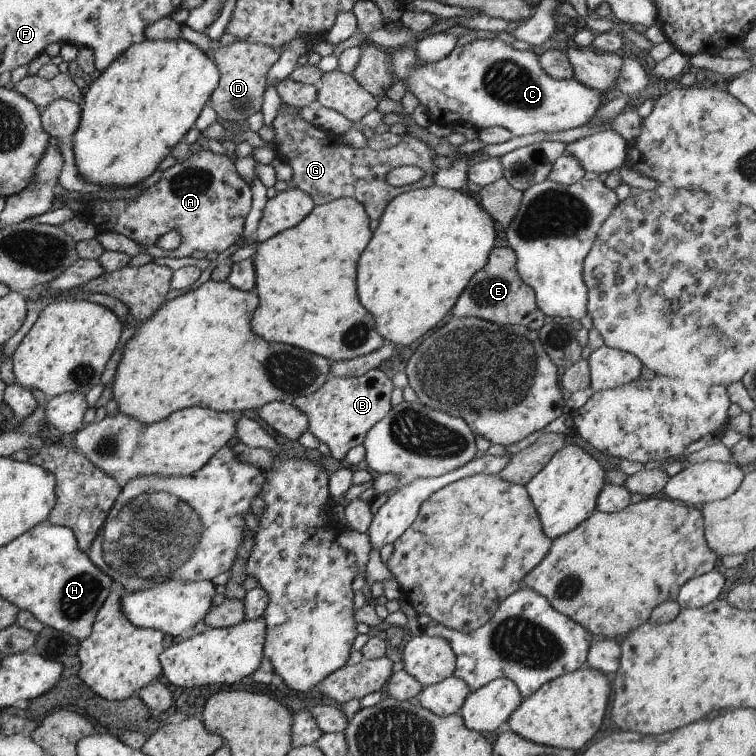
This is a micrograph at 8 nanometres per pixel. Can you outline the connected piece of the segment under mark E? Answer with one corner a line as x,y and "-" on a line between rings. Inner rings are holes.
507,245
493,247
487,264
472,275
463,292
457,297
451,309
455,319
481,319
498,325
519,325
530,331
538,331
543,326
544,314
537,308
534,292
522,282
516,271
516,256

